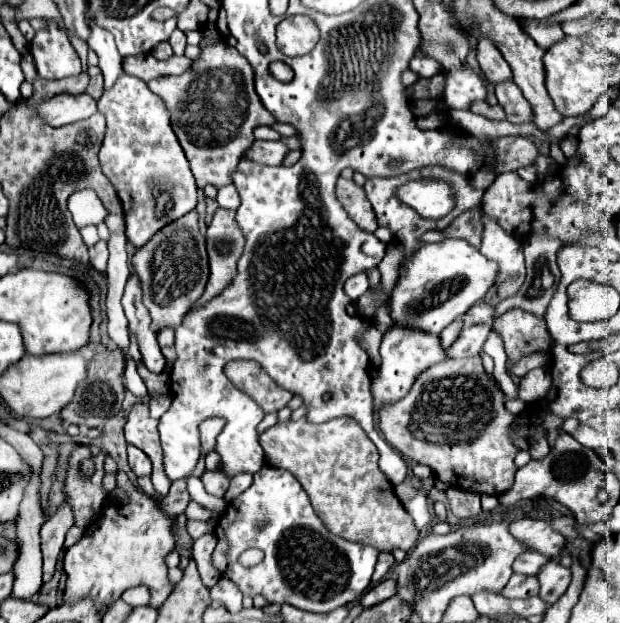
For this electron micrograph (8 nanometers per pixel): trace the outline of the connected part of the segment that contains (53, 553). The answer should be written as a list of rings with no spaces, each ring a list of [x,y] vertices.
[[[65,502],[55,516],[41,526],[41,554],[43,554],[43,582],[49,582],[55,572],[57,554],[63,548],[67,530],[73,526],[71,506]]]

